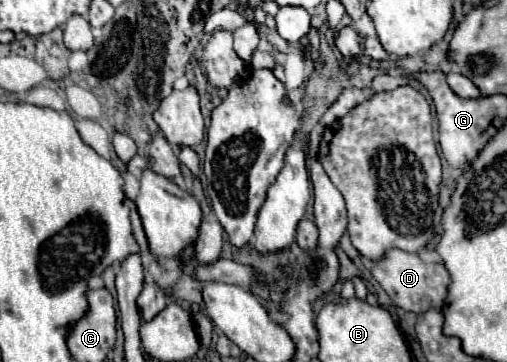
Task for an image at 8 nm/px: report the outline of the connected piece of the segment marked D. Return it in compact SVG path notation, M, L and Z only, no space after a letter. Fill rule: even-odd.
M396 247L388 249L380 261L374 261L372 277L390 295L394 305L398 305L398 307L402 307L406 311L414 311L414 313L422 313L422 311L426 311L430 307L440 307L444 303L448 283L450 283L450 275L444 269L444 265L440 265L440 263L430 263L428 265L418 255L400 251ZM424 301L428 303L426 307L424 307Z

